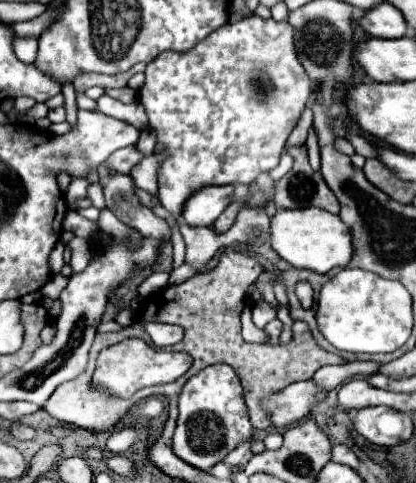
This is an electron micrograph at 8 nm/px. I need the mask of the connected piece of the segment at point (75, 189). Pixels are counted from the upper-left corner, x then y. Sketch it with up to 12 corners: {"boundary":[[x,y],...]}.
{"boundary":[[73,178],[65,200],[69,210],[77,210],[75,202],[87,196],[87,180]]}

